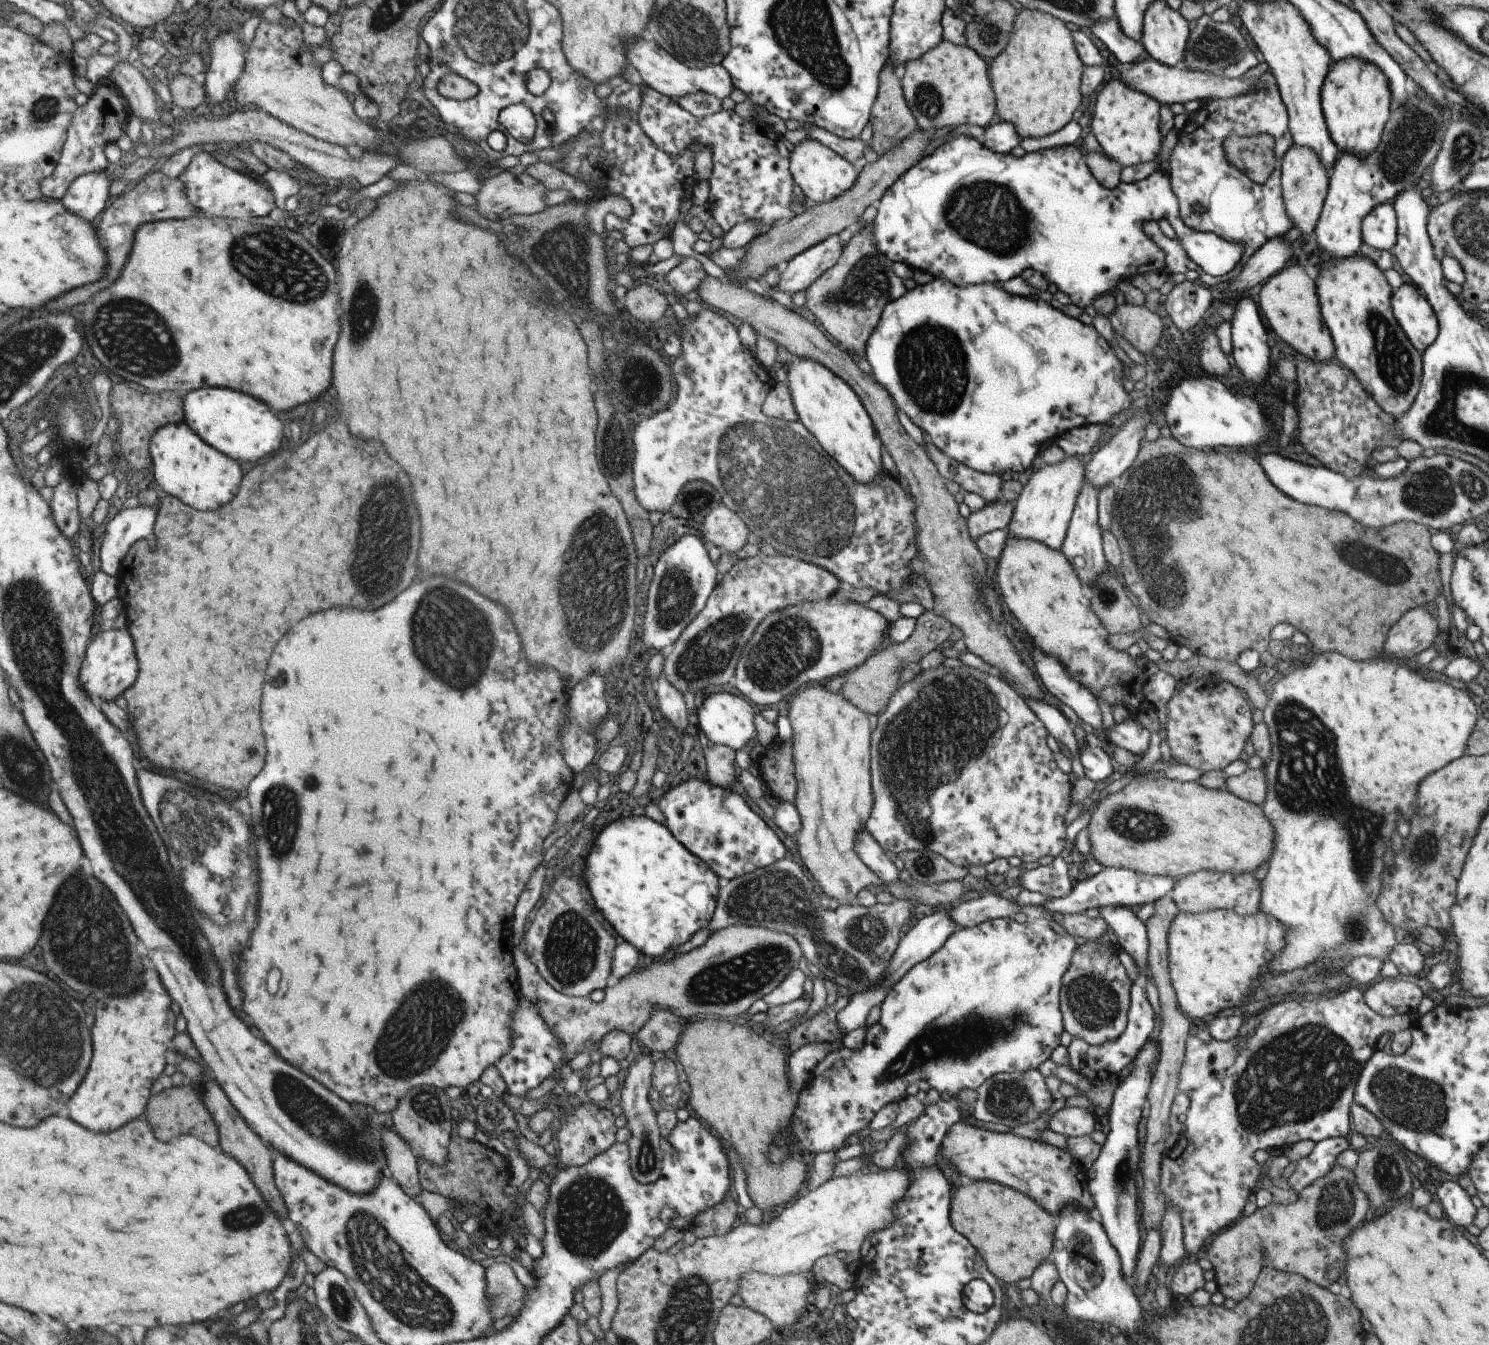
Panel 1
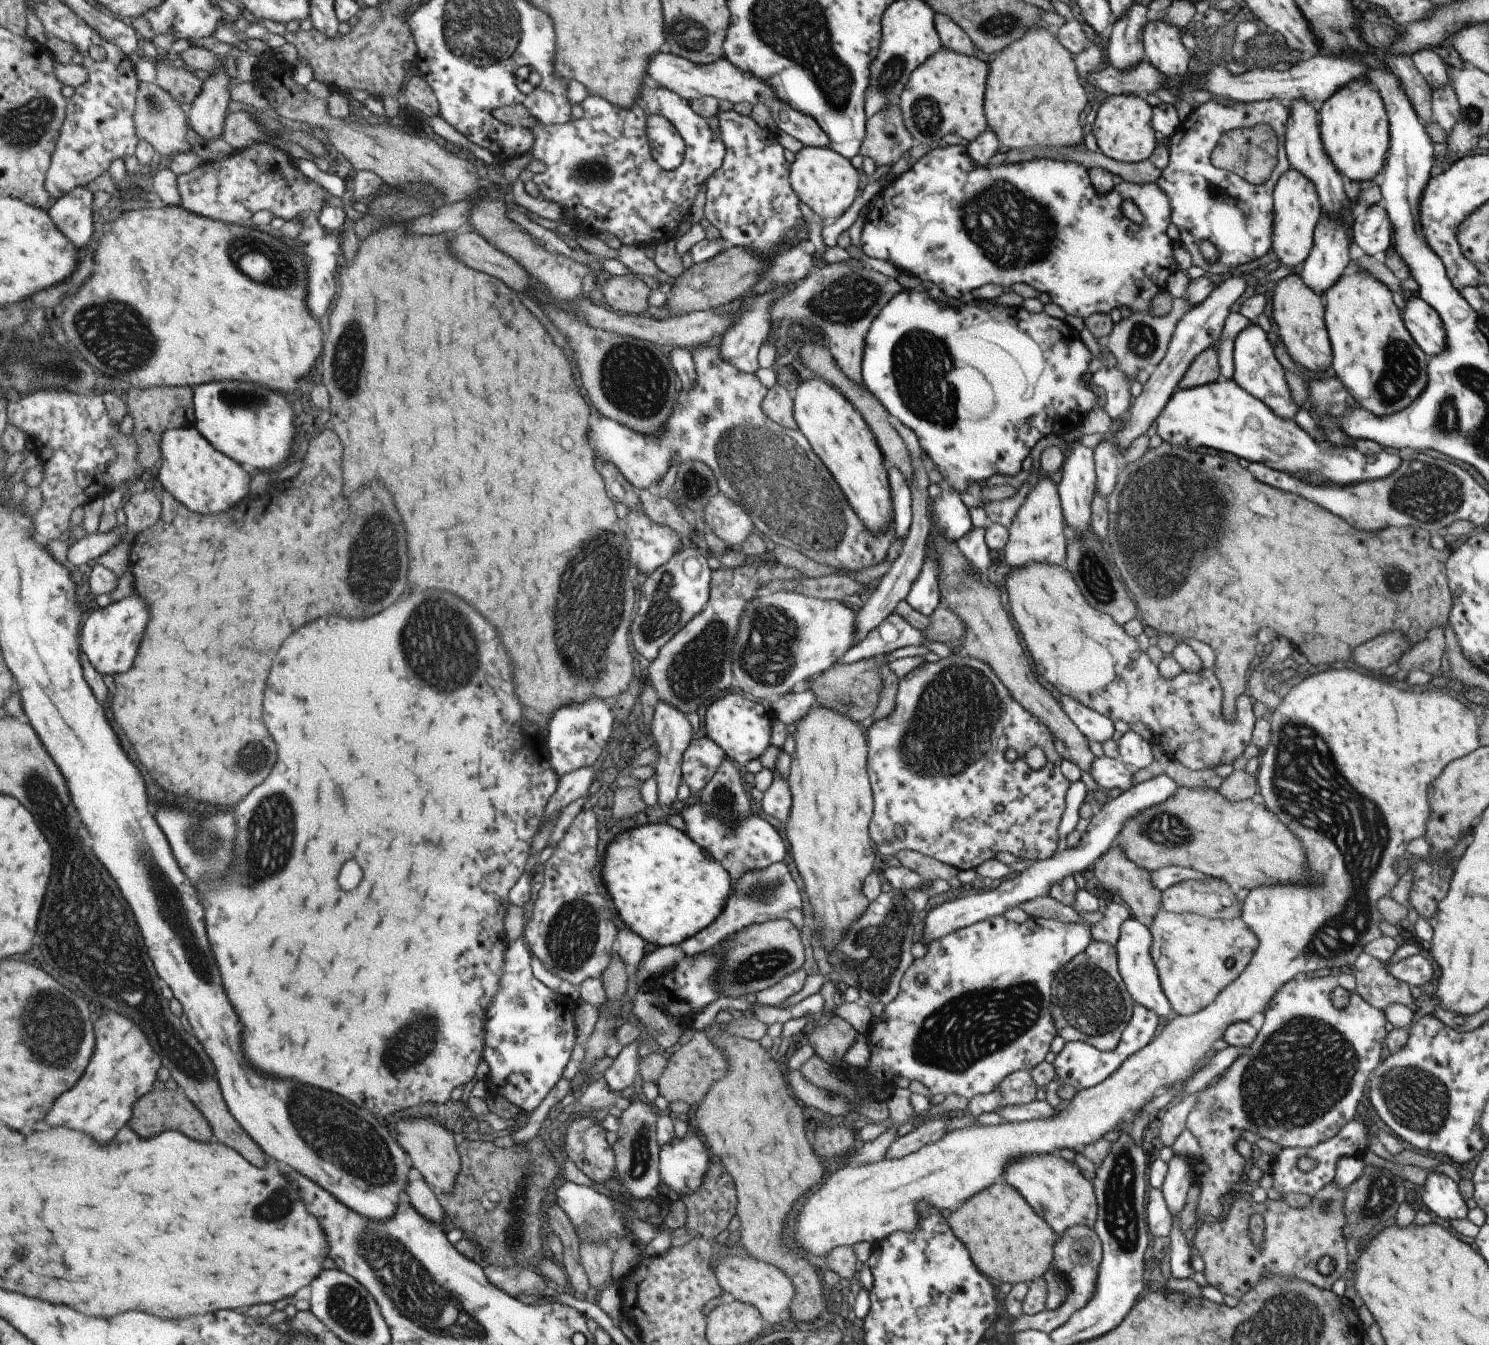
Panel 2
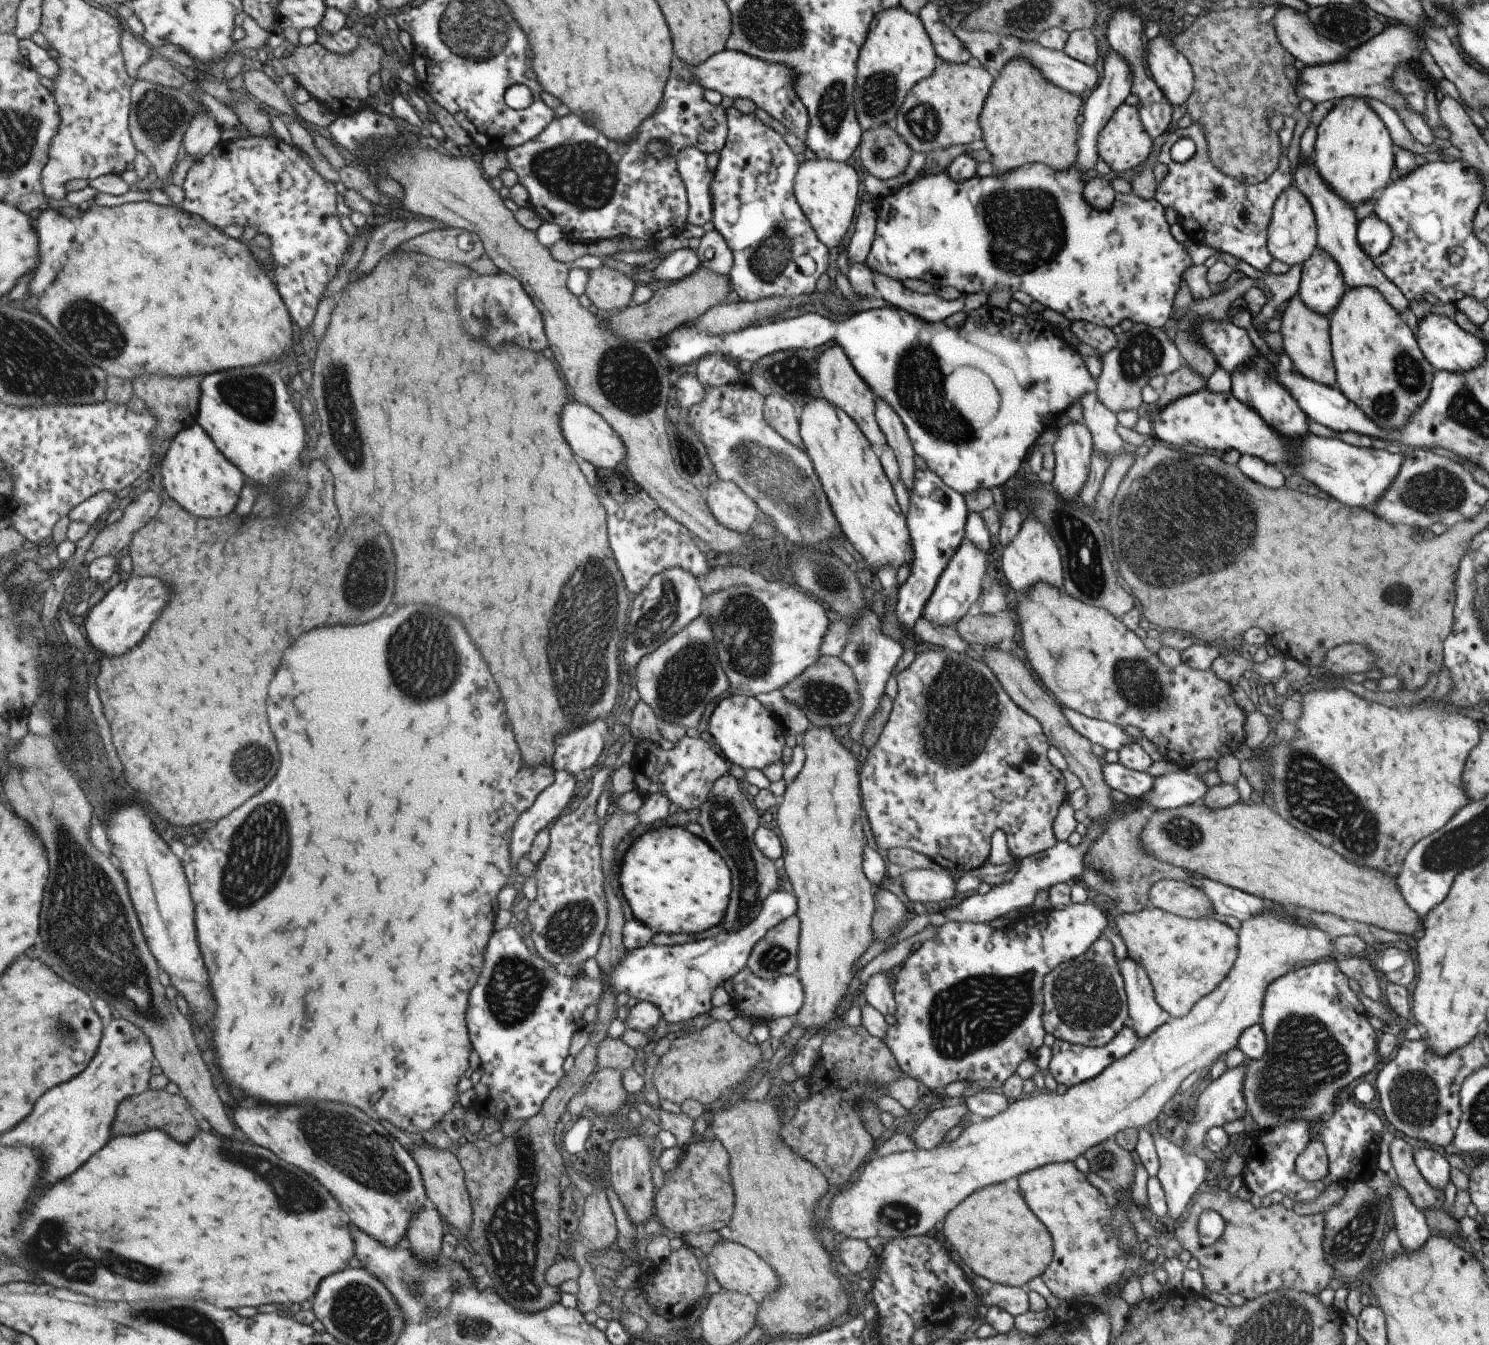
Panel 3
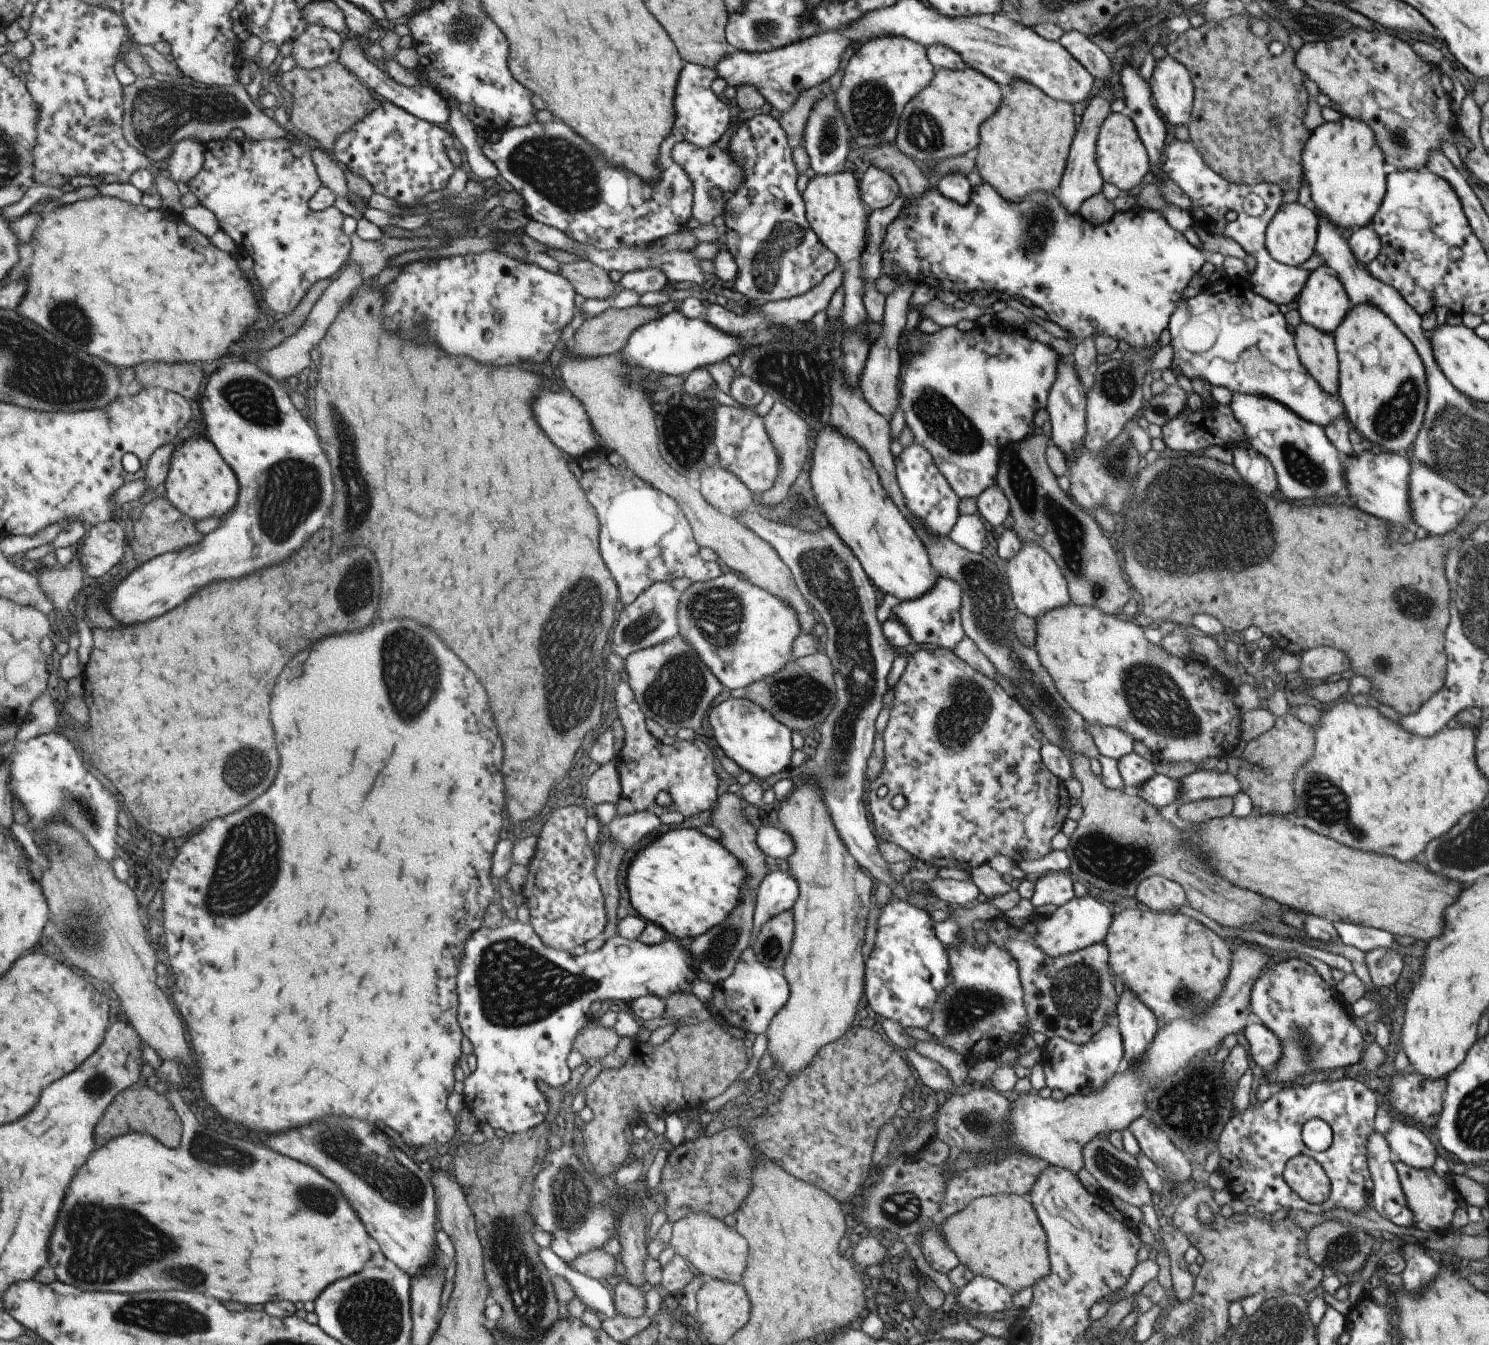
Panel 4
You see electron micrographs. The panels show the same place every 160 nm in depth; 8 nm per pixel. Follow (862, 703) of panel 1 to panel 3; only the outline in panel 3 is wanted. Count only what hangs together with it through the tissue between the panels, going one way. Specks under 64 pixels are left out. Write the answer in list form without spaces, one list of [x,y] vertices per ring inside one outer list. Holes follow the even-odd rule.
[[[965,613],[957,622],[954,622],[952,629],[967,643],[981,644],[981,646],[990,646],[1001,642],[1004,638],[1012,639],[1015,636],[1014,630],[1017,630],[1015,613],[999,613],[990,615],[989,613],[968,614]],[[821,655],[810,667],[779,690],[789,702],[803,711],[811,727],[847,726],[861,708],[854,672],[839,657]]]

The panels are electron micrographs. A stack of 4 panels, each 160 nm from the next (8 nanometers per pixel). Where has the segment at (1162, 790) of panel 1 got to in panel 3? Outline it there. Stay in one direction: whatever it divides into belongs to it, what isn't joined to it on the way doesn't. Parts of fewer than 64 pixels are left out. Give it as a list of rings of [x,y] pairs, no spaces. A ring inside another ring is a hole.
[[[1263,798],[1257,801],[1237,801],[1234,805],[1215,810],[1199,801],[1174,809],[1148,812],[1139,842],[1144,854],[1153,859],[1197,873],[1265,901],[1309,912],[1329,913],[1343,920],[1365,922],[1397,934],[1417,936],[1421,932],[1423,919],[1409,908],[1391,878],[1385,878],[1371,868],[1345,862],[1333,850],[1323,848],[1308,834],[1287,824]]]

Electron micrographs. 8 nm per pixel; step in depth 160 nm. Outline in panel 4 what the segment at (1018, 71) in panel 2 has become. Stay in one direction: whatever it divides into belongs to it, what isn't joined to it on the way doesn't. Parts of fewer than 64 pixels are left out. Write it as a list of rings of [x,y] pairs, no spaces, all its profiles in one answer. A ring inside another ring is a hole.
[[[1015,79],[1000,91],[1002,97],[995,112],[979,125],[978,145],[972,154],[980,178],[987,181],[1001,196],[1007,196],[1007,200],[1018,201],[1035,191],[1055,193],[1074,135],[1072,104],[1052,99],[1025,80]]]

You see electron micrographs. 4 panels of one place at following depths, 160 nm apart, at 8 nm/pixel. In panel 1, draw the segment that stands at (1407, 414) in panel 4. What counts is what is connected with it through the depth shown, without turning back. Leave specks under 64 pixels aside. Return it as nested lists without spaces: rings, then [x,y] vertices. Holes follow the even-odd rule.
[[[1359,252],[1342,259],[1321,258],[1319,264],[1315,262],[1312,272],[1315,273],[1312,278],[1320,313],[1334,344],[1334,356],[1341,362],[1341,366],[1354,372],[1362,387],[1383,409],[1383,412],[1395,419],[1403,416],[1413,404],[1420,385],[1422,358],[1421,353],[1413,348],[1392,315],[1390,296],[1393,290],[1387,284],[1384,274],[1369,257]]]

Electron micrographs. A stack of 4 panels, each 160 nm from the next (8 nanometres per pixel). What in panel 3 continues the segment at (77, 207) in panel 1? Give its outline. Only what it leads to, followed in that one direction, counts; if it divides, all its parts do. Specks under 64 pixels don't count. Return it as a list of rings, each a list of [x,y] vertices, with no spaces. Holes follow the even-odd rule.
[[[56,205],[36,215],[37,230],[43,236],[43,268],[39,268],[35,282],[31,284],[33,294],[45,292],[57,276],[65,270],[69,250],[75,242],[74,219],[59,213]]]

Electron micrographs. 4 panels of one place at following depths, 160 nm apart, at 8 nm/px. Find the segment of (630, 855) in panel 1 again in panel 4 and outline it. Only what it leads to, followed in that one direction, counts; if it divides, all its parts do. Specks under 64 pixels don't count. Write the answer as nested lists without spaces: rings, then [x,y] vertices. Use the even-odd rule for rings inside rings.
[[[695,829],[669,830],[655,838],[634,855],[625,871],[627,901],[639,917],[648,923],[660,926],[669,936],[683,940],[695,938],[721,924],[738,901],[738,888],[744,872],[734,856],[729,854],[716,840],[711,840]]]

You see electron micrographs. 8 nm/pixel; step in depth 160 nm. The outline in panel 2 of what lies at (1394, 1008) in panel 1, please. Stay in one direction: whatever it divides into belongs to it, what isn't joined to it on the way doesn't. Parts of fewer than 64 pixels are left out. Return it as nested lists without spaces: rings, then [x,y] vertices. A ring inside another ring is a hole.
[[[1362,952],[1349,970],[1354,976],[1355,992],[1372,1007],[1384,1011],[1391,1005],[1413,1006],[1408,984],[1393,978],[1372,956]]]

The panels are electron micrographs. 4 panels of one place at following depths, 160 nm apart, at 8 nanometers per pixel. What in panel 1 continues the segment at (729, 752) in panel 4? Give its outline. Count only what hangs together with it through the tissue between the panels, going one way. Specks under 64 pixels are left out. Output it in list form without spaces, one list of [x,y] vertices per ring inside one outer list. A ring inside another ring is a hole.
[[[727,692],[712,693],[705,697],[701,705],[695,708],[692,718],[693,729],[700,729],[714,744],[729,745],[733,750],[738,748],[748,749],[755,744],[756,732],[753,728],[752,718],[753,705],[750,704],[743,696],[731,695]]]

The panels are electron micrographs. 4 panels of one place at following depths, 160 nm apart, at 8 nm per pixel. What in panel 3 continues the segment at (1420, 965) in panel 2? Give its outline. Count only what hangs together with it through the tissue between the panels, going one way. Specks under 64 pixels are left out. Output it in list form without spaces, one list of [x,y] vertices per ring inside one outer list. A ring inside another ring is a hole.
[[[1380,946],[1376,949],[1378,956],[1372,964],[1375,971],[1379,970],[1389,982],[1402,987],[1409,986],[1415,980],[1416,972],[1409,953],[1392,946]]]

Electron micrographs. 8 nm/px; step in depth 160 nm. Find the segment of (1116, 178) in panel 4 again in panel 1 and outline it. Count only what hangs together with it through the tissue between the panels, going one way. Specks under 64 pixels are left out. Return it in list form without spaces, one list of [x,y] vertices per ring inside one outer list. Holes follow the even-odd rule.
[[[1110,78],[1099,90],[1093,104],[1093,117],[1087,128],[1101,150],[1121,167],[1151,162],[1159,155],[1162,136],[1159,130],[1160,104],[1150,96],[1128,87],[1119,78]]]

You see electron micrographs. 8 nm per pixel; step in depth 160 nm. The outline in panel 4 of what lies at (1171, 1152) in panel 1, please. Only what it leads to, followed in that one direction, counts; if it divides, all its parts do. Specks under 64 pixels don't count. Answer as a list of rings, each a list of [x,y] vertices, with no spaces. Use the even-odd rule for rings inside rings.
[[[1291,959],[1278,964],[1270,964],[1262,974],[1259,975],[1251,985],[1250,1010],[1253,1019],[1258,1020],[1265,1028],[1268,1028],[1277,1038],[1280,1044],[1280,1055],[1273,1068],[1263,1073],[1256,1073],[1256,1082],[1265,1081],[1268,1084],[1279,1084],[1282,1088],[1295,1086],[1294,1080],[1305,1072],[1319,1072],[1319,1070],[1333,1070],[1333,1068],[1345,1068],[1360,1062],[1362,1056],[1361,1046],[1369,1040],[1369,1031],[1358,1028],[1353,1023],[1346,1011],[1345,1000],[1329,985],[1319,977],[1311,965],[1303,959]],[[1311,1158],[1289,1159],[1284,1164],[1282,1177],[1287,1186],[1305,1202],[1323,1202],[1330,1193],[1330,1180],[1322,1166]]]

